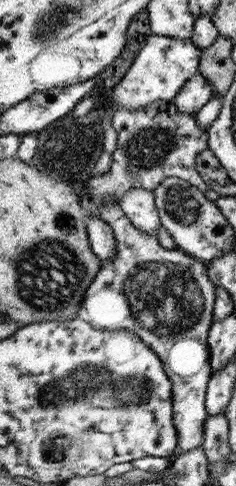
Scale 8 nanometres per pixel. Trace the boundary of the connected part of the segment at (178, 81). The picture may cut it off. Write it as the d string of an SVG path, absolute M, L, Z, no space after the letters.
M153 35L138 55L132 68L115 88L114 100L117 110L140 110L154 105L156 101L174 101L180 89L199 72L202 52L191 39L176 39Z

